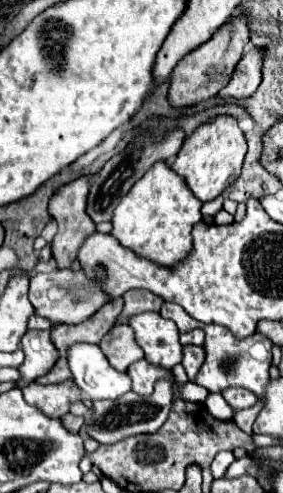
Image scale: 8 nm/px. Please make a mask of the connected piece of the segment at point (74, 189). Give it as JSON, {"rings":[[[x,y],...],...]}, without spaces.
{"rings":[[[80,176],[76,180],[68,182],[68,184],[62,184],[50,198],[48,212],[58,222],[58,232],[56,232],[56,236],[52,240],[52,256],[56,258],[58,268],[70,266],[72,260],[76,258],[76,254],[78,254],[78,248],[80,248],[82,240],[96,230],[96,224],[86,214],[86,198],[88,198],[90,180],[92,180],[92,176]]]}

